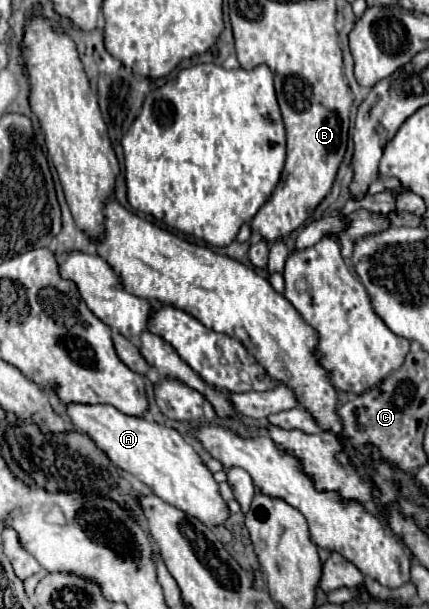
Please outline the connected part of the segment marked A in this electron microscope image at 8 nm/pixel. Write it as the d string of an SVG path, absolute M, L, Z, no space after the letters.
M67 406L67 414L73 426L89 434L97 446L109 456L109 460L123 472L135 476L139 482L147 484L155 496L167 504L183 510L185 514L201 520L205 526L223 526L229 518L229 508L219 494L219 484L215 482L211 470L203 464L199 454L193 450L185 438L169 426L149 422L145 418L133 418L121 414L113 406Z

